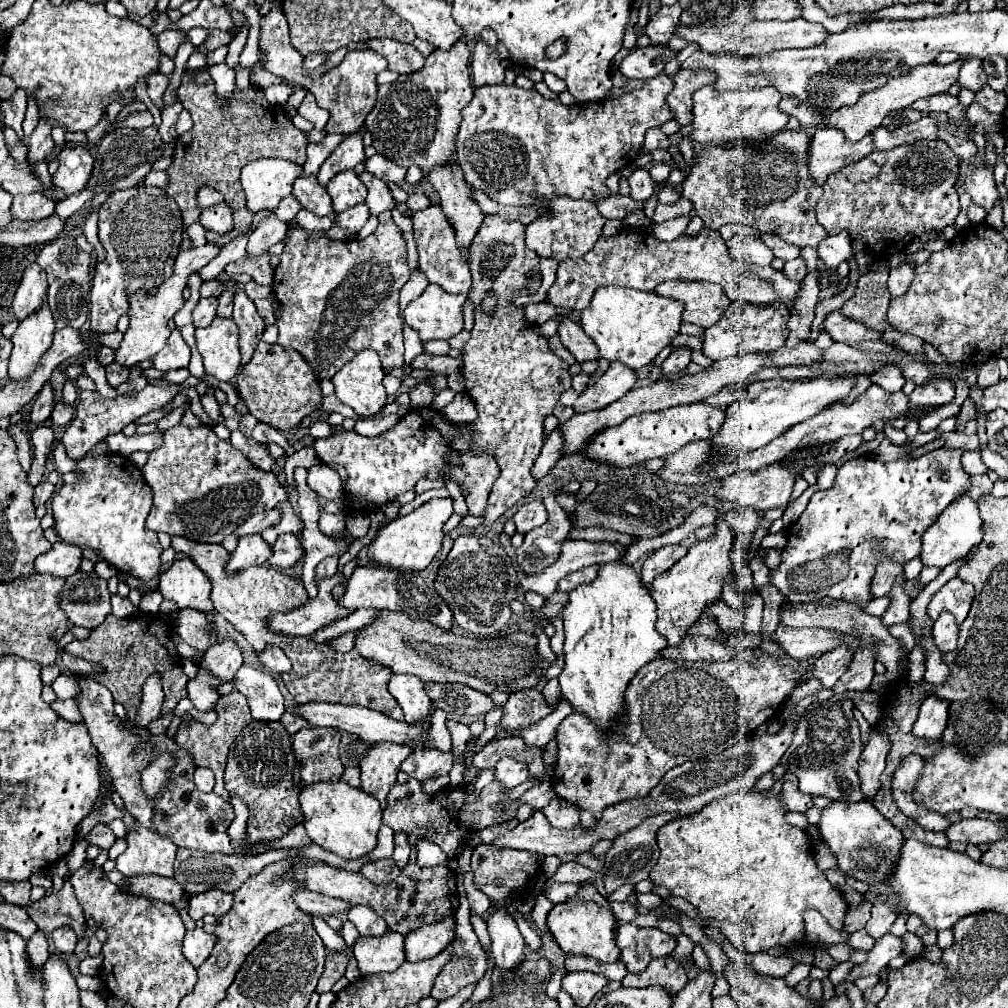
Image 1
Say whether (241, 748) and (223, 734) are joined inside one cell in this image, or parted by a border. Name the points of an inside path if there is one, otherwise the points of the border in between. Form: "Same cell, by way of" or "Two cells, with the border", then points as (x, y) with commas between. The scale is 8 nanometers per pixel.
Two cells, with the border (231, 796), (224, 783), (224, 773), (230, 745), (234, 742), (234, 739), (238, 738), (238, 735), (241, 735), (244, 727), (253, 720)

